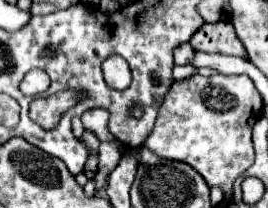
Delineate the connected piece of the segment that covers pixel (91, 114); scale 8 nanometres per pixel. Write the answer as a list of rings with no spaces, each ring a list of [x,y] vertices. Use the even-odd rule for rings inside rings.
[[[95,108],[95,110],[89,110],[83,114],[81,122],[87,130],[93,130],[93,134],[99,136],[99,142],[111,142],[113,136],[111,132],[107,130],[107,118],[109,118],[109,112],[107,110],[101,110],[101,108]]]

